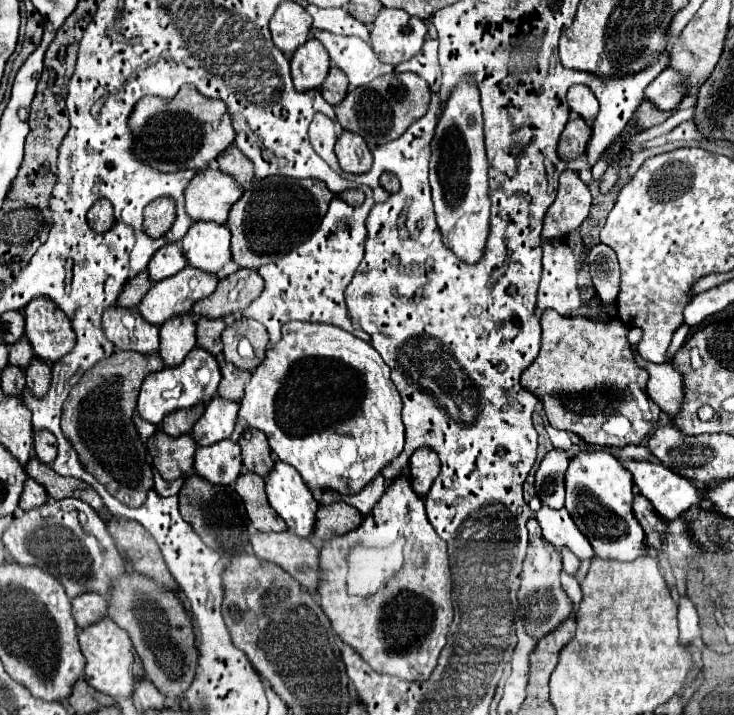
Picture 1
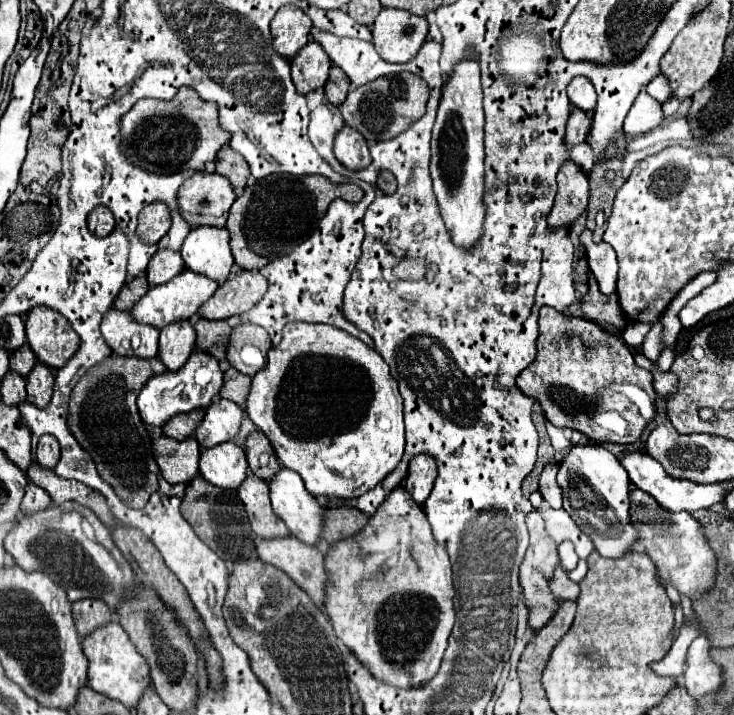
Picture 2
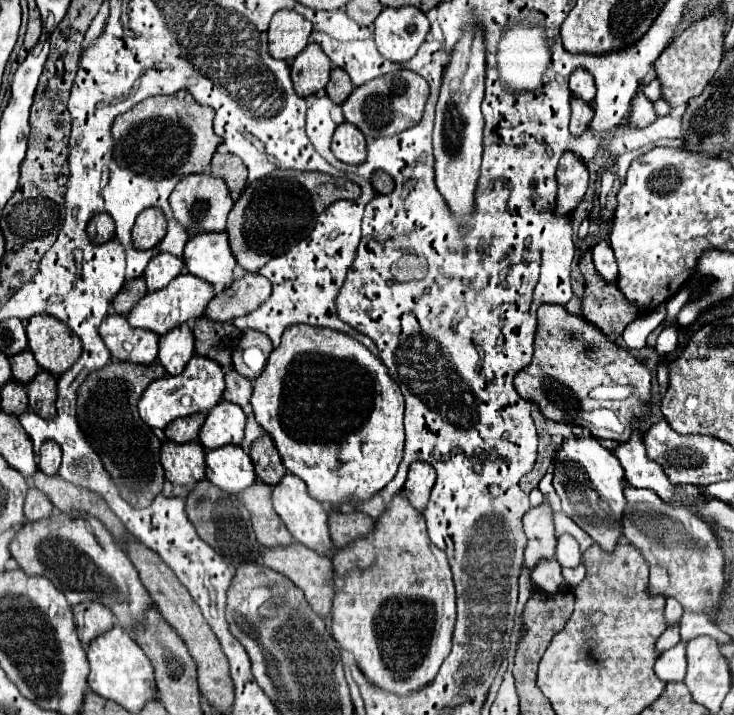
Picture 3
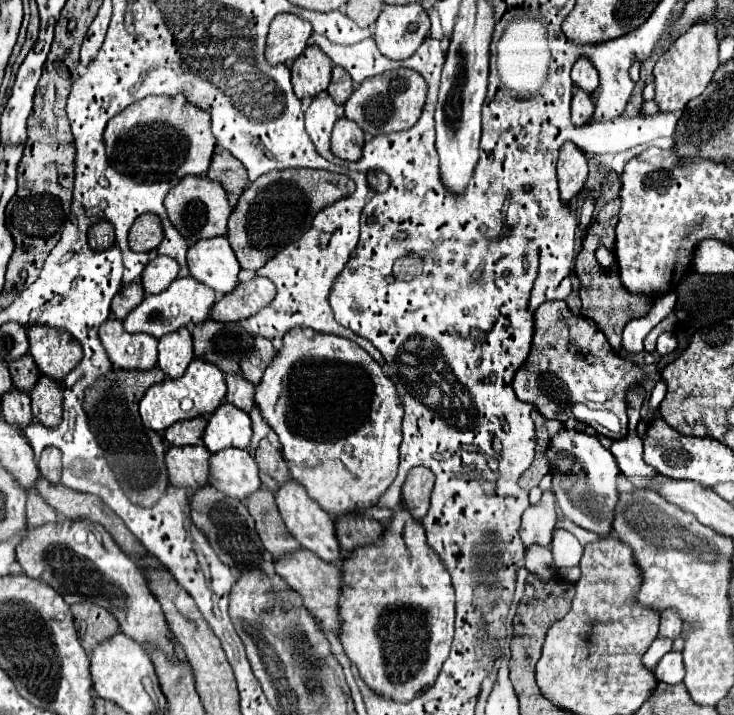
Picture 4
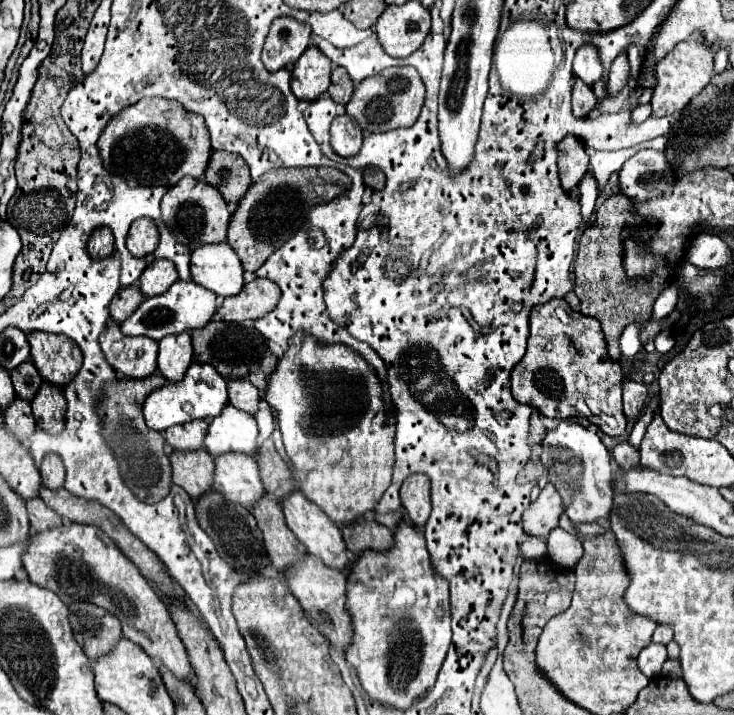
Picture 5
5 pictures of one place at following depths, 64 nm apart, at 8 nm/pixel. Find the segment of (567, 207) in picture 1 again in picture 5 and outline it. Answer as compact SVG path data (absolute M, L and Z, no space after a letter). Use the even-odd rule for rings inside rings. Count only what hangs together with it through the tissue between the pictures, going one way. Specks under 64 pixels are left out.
M566 136L558 144L558 172L564 192L572 192L588 172L588 154L576 136Z

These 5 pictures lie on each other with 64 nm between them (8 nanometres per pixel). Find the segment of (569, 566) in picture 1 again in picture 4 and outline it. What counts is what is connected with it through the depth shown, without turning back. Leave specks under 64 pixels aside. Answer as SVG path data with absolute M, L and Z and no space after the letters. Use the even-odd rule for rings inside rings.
M556 530L550 550L554 554L556 566L558 568L566 568L566 566L578 566L584 548L580 546L580 542L570 532Z

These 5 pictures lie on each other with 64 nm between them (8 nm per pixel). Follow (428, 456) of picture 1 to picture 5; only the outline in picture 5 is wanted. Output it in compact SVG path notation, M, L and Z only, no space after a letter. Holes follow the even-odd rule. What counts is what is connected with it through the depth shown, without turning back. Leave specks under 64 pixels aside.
M410 474L400 488L400 498L410 522L424 528L430 514L430 478L426 474Z

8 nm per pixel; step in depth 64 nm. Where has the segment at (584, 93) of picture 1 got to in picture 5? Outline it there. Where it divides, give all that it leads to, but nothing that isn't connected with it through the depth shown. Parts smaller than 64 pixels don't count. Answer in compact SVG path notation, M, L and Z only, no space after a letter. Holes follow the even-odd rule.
M590 46L580 48L576 52L574 64L572 64L572 72L586 86L594 86L602 78L602 66L600 66L600 60L598 60L598 54Z

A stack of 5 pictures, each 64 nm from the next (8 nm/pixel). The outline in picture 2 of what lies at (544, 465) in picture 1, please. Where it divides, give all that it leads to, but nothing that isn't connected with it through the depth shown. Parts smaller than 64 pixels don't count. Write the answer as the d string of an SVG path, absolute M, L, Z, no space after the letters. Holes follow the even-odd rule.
M556 460L548 462L540 474L540 480L538 480L538 492L552 508L562 508L562 490L556 482L558 468L560 468L560 462L556 462Z

